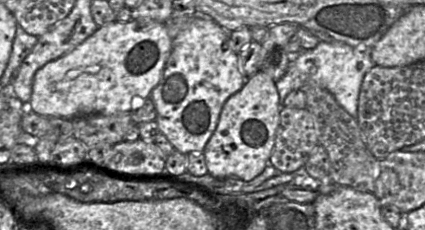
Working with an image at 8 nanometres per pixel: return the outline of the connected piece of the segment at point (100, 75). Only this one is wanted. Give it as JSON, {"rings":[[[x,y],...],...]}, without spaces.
{"rings":[[[154,20],[112,22],[98,27],[82,44],[40,68],[33,80],[29,110],[46,117],[130,114],[150,97],[172,49],[164,23]]]}

